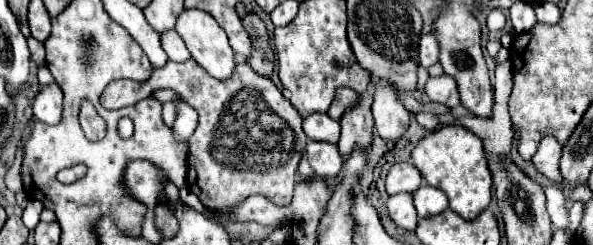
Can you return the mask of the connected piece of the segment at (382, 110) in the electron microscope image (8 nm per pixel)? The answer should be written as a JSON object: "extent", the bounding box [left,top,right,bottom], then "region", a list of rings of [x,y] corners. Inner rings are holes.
{"extent":[372,79,410,139],"region":[[[380,79],[376,85],[372,113],[376,133],[382,139],[400,139],[410,125],[410,113],[396,99],[396,87],[392,87],[392,83],[388,83],[386,79]]]}

